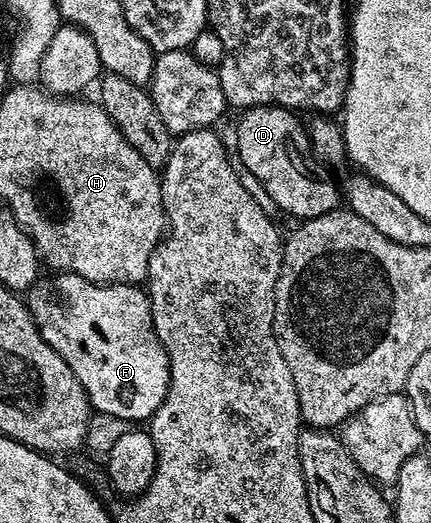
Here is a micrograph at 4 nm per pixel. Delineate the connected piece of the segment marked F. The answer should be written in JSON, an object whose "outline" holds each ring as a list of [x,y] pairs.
{"outline":[[[81,275],[43,277],[25,295],[41,337],[73,369],[100,415],[150,420],[163,404],[165,352],[149,321],[149,296],[142,286],[94,283]]]}

